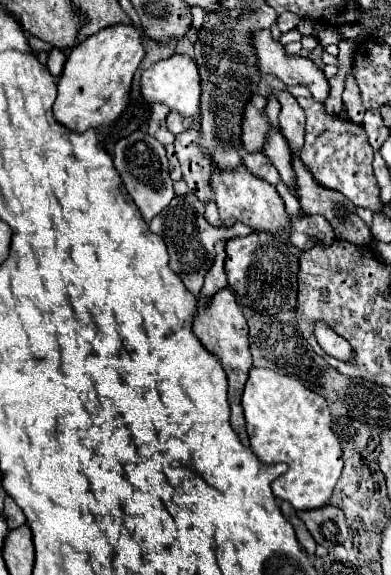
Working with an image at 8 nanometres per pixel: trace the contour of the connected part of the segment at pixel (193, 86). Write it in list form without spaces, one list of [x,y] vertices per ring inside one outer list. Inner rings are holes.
[[[172,55],[170,59],[158,61],[156,65],[148,67],[142,73],[140,81],[142,97],[148,103],[164,103],[172,111],[178,111],[184,117],[196,117],[198,115],[198,103],[200,103],[200,77],[198,67],[188,55]]]

